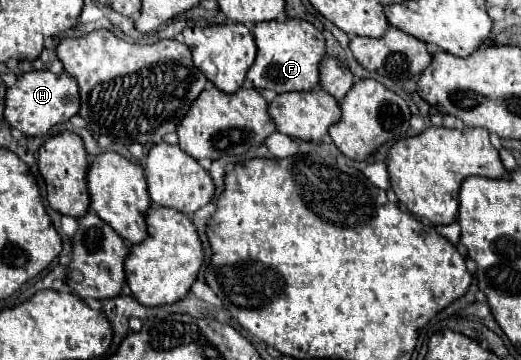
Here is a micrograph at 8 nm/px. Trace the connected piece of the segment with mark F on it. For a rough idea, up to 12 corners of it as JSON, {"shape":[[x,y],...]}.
{"shape":[[307,20],[257,24],[247,80],[277,94],[319,86],[325,38]]}

